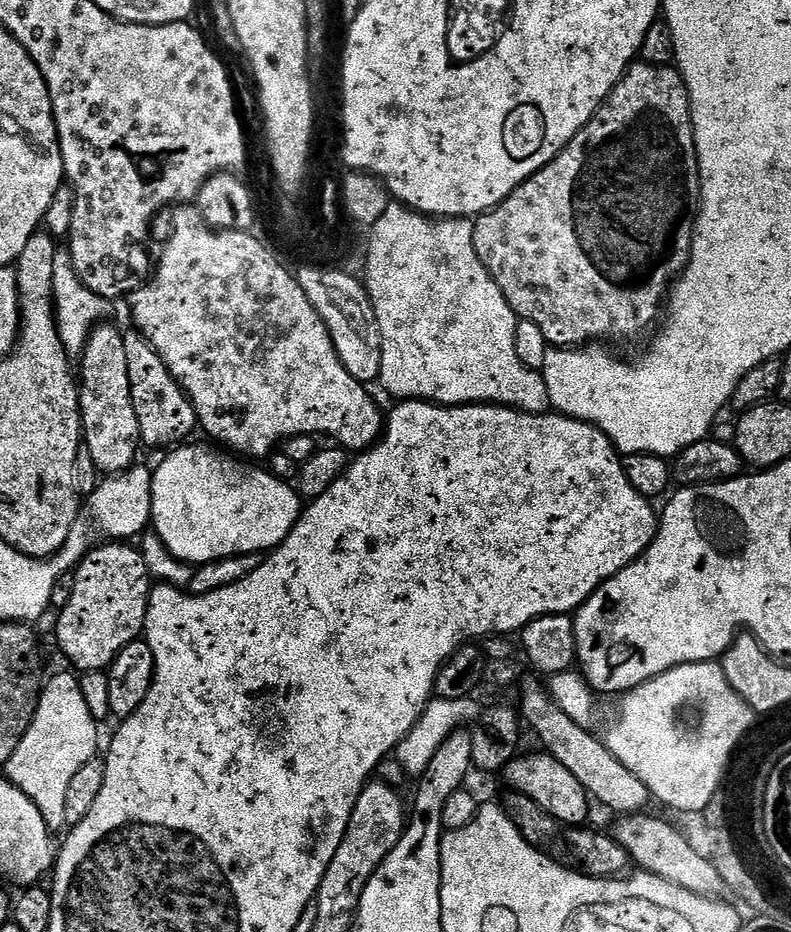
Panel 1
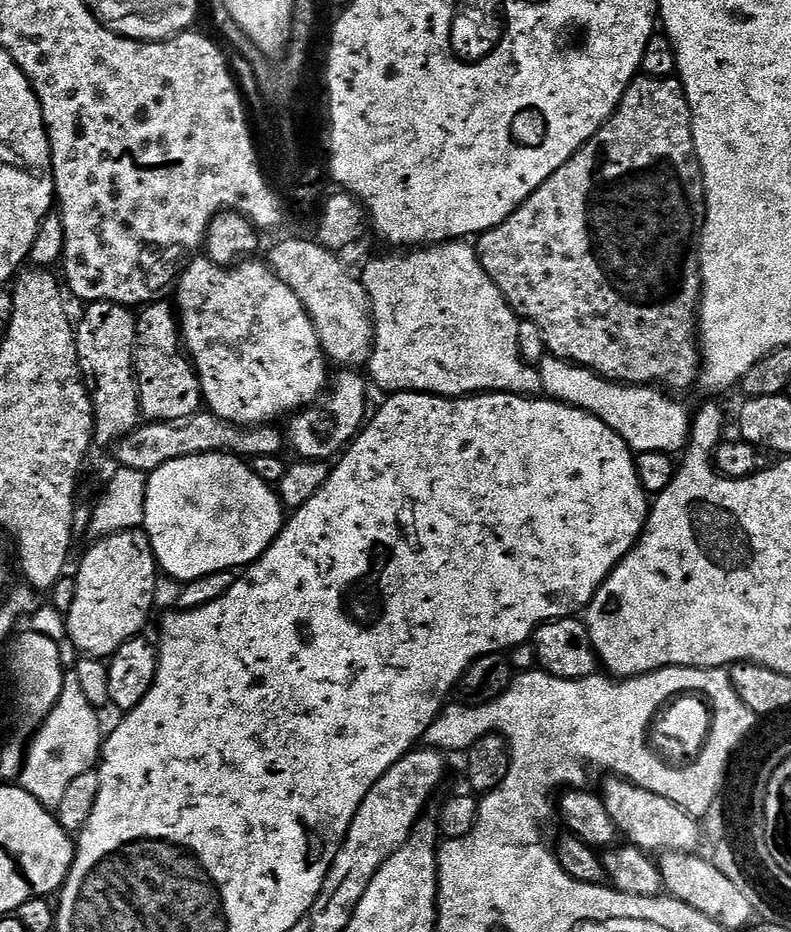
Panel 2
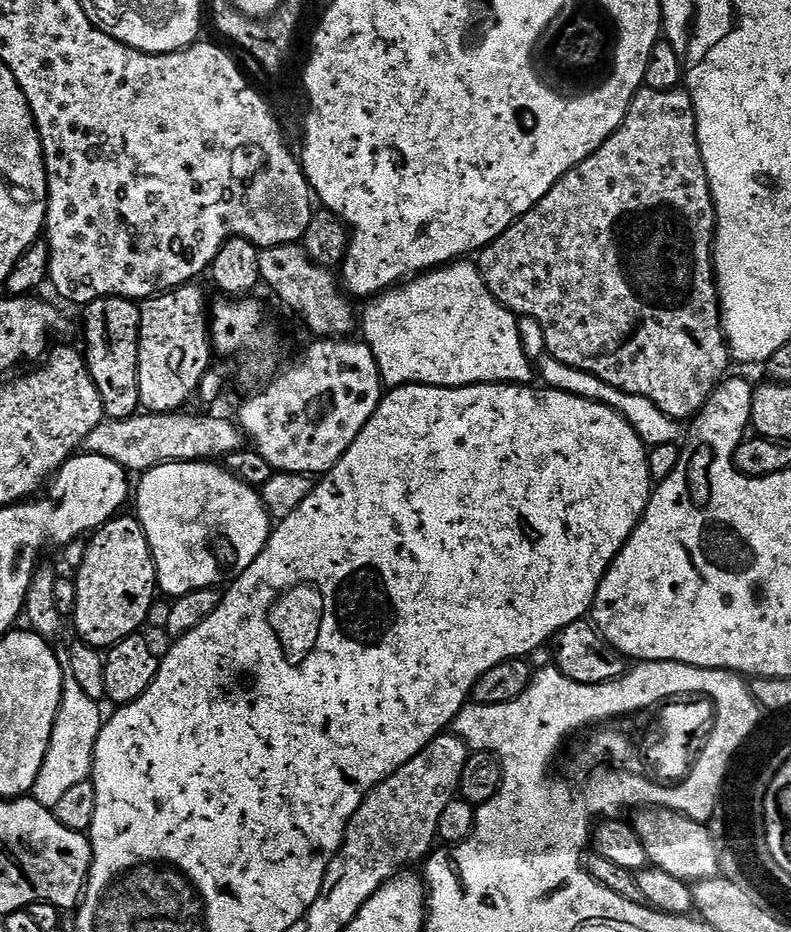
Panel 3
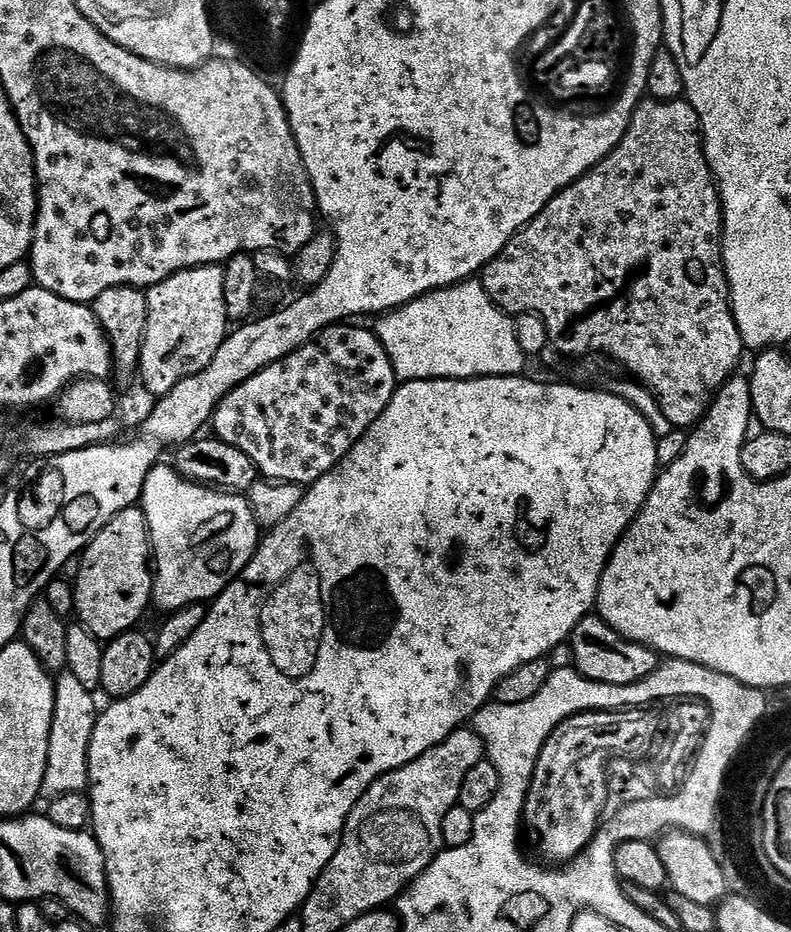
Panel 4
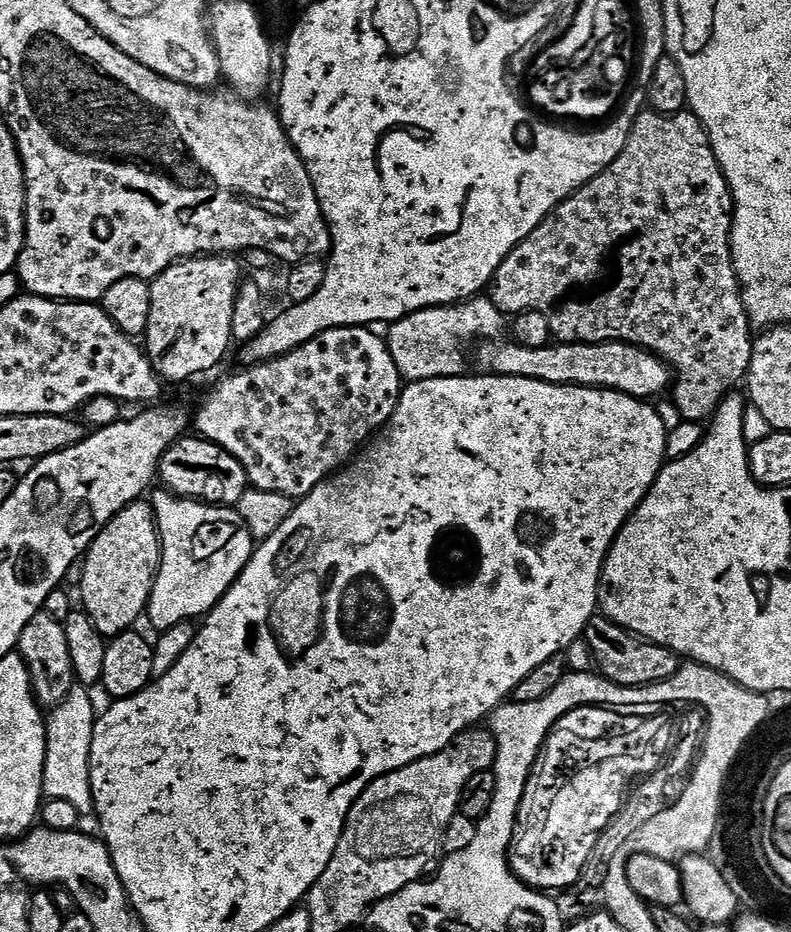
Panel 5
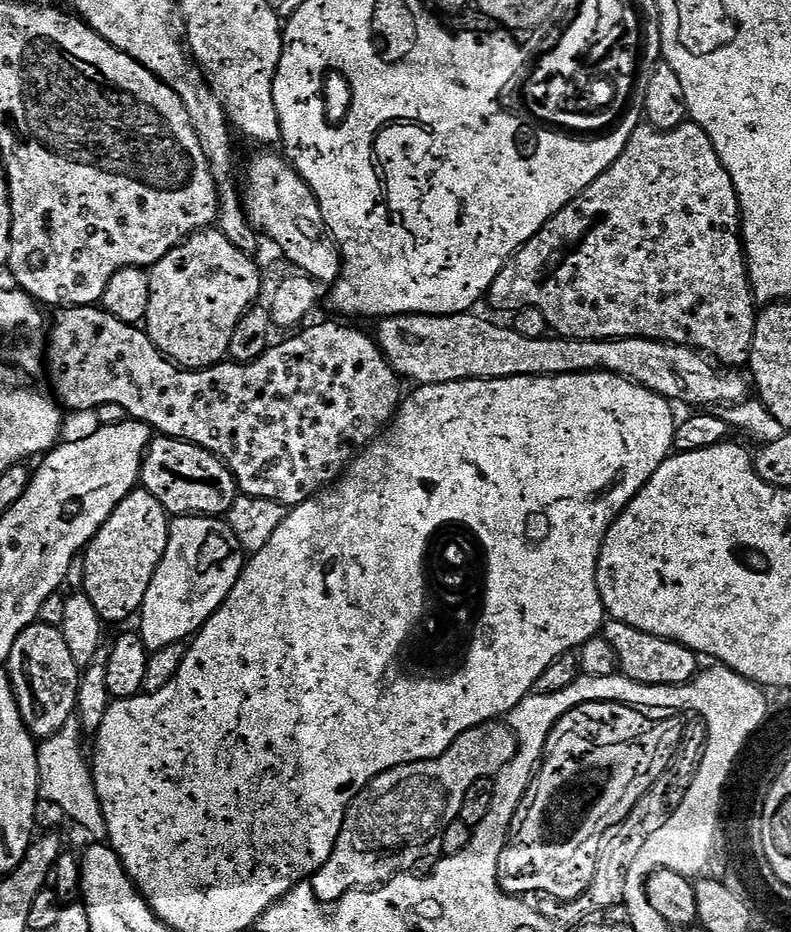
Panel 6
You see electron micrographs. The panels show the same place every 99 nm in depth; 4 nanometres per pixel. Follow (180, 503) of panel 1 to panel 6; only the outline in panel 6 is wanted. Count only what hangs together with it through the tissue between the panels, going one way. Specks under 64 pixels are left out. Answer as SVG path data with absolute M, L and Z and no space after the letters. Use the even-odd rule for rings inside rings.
M177 516L168 525L166 554L158 562L150 590L138 613L138 634L149 653L171 644L183 644L200 628L230 594L246 563L246 553L227 519L215 516Z

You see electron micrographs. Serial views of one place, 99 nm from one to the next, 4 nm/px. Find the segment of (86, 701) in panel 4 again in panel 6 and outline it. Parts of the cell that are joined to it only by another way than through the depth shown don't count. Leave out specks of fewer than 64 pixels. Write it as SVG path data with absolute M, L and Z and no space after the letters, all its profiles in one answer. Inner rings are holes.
M73 718L52 736L47 737L38 748L38 770L40 771L40 795L43 799L62 806L67 819L78 827L85 828L96 842L108 839L106 818L102 814L100 799L92 781L92 770L89 757L84 756L86 733L80 727L79 719Z

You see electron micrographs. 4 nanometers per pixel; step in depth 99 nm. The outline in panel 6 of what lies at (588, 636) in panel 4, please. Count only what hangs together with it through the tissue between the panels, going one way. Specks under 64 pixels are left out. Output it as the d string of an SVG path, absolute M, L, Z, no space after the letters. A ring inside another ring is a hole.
M611 618L605 619L602 635L614 648L614 654L618 654L619 675L634 682L650 686L678 686L692 683L693 678L698 675L697 653L691 652L684 644L646 634L642 630L634 630L634 626L626 626L626 622L618 622Z

